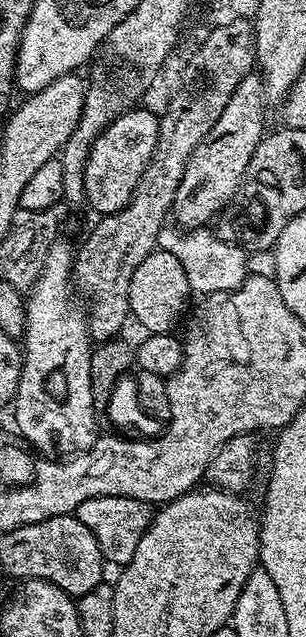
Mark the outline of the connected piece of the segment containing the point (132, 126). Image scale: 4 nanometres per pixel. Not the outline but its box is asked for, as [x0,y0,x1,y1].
[85,109,159,216]

